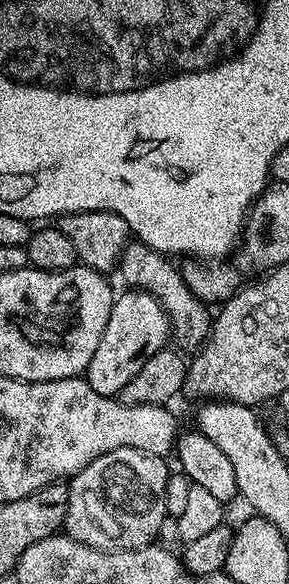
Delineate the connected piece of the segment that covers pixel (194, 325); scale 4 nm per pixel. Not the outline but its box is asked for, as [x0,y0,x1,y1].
[116,241,212,349]

